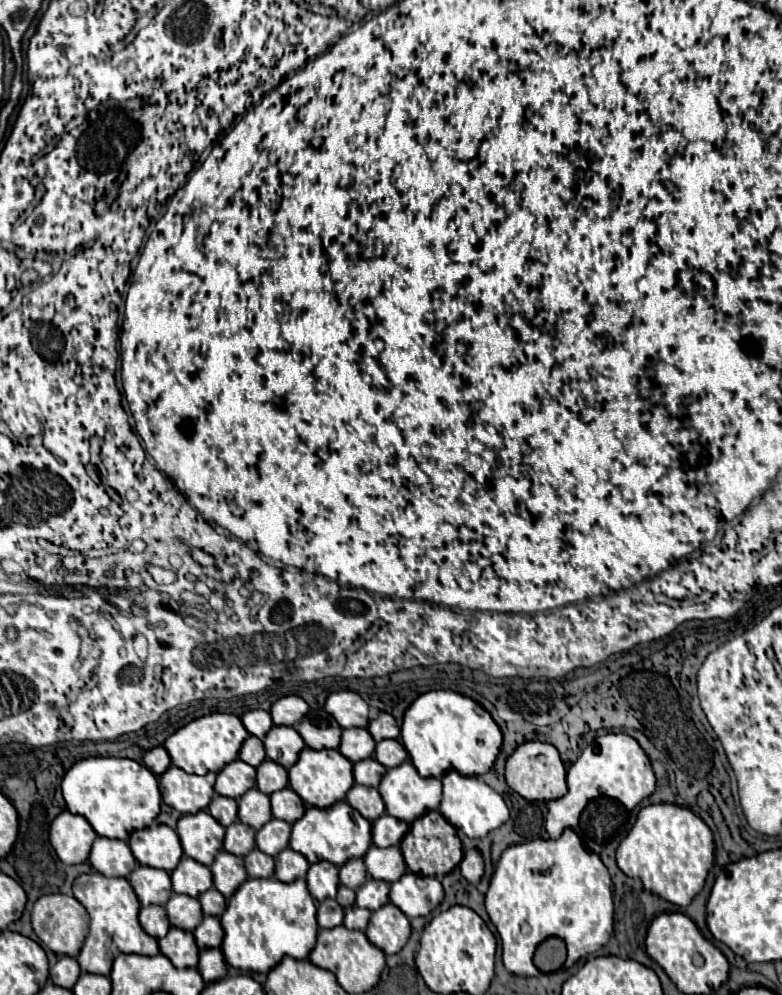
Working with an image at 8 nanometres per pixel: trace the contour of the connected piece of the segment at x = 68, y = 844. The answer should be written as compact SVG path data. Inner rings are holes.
M63 810L51 824L51 846L63 864L81 864L89 858L97 832L83 816Z

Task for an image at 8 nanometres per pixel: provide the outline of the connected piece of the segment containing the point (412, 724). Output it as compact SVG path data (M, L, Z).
M451 690L427 692L407 708L401 726L401 742L423 778L441 778L449 770L469 776L481 776L491 770L503 736L491 714L477 714L475 708L477 704L471 698Z

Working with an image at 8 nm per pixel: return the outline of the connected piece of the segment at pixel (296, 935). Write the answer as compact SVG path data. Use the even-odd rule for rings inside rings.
M249 878L249 880L245 880L239 886L239 890L229 898L227 910L221 916L221 926L225 930L221 952L225 956L225 962L237 970L265 972L267 974L273 966L277 966L277 962L281 962L283 956L307 960L309 952L315 946L317 932L319 932L315 914L317 914L317 906L315 906L315 900L305 886L305 880L295 880L289 884L279 882L277 878L267 878L267 880Z

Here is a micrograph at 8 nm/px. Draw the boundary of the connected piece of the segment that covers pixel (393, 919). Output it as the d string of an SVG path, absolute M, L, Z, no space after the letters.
M389 902L383 908L371 912L365 934L385 954L397 954L411 934L411 924L407 916Z

